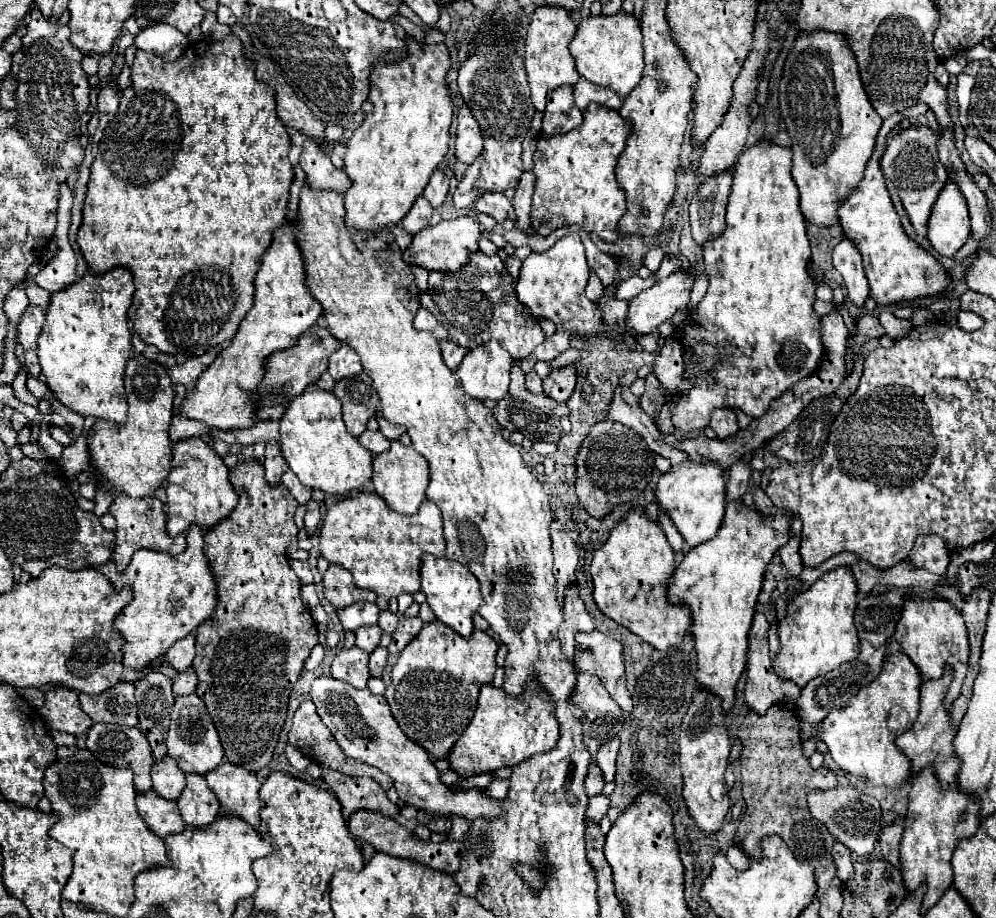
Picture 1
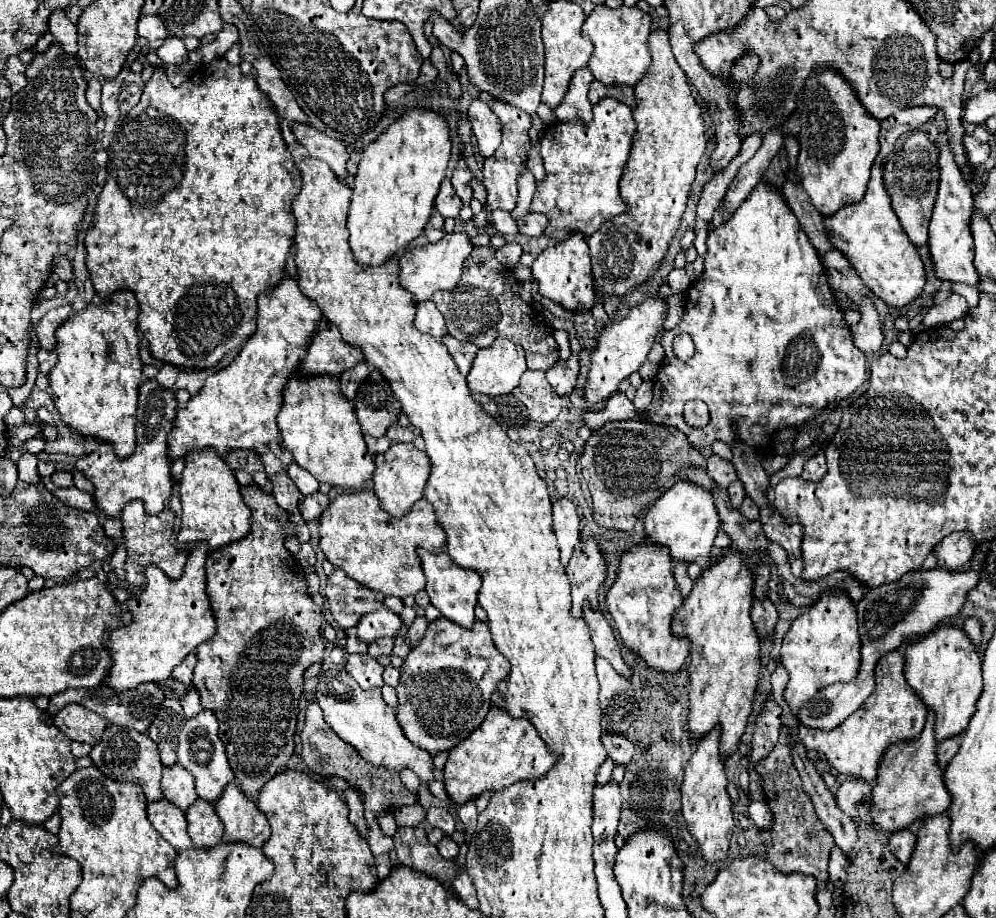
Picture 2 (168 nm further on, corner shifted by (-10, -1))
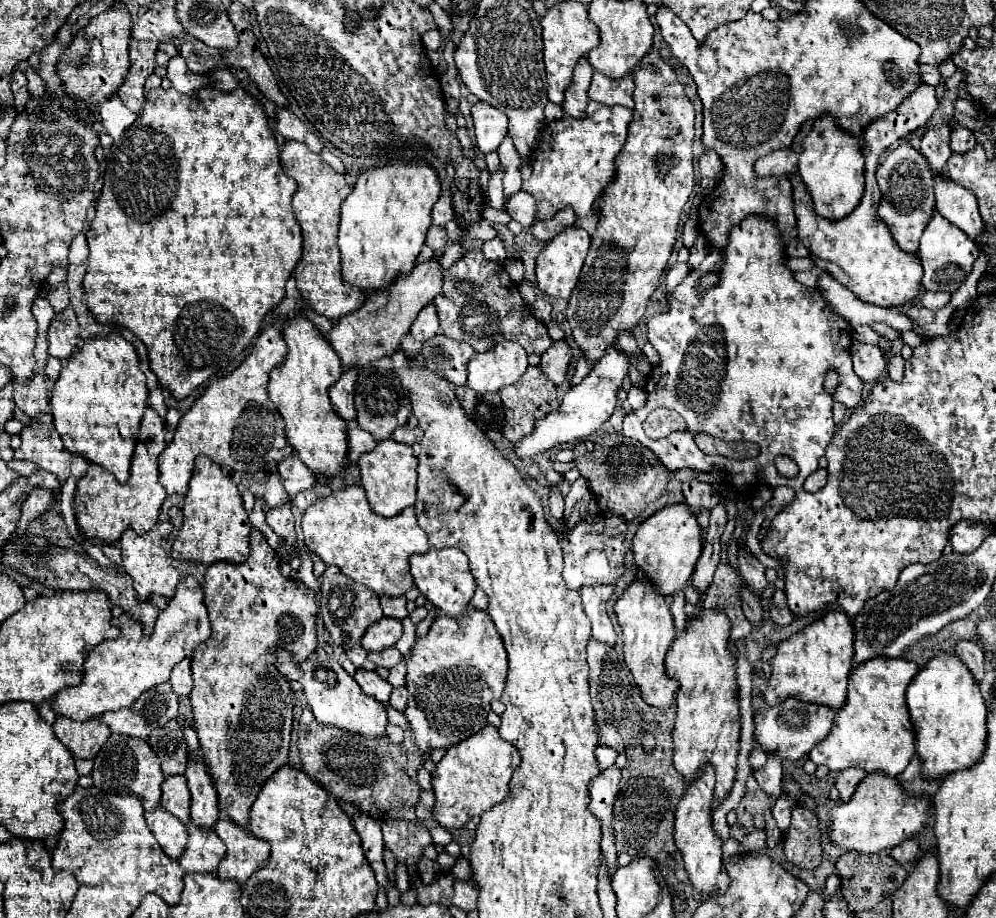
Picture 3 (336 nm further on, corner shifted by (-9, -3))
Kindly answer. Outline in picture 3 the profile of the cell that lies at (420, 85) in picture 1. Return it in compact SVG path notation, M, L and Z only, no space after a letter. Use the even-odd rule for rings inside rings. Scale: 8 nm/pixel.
M424 161L412 163L394 163L384 165L380 169L368 169L360 173L352 193L342 203L342 219L338 231L338 245L342 253L342 283L362 289L364 293L388 289L394 279L404 273L410 273L416 265L416 257L426 241L426 233L430 229L432 207L440 197L440 181L436 171Z

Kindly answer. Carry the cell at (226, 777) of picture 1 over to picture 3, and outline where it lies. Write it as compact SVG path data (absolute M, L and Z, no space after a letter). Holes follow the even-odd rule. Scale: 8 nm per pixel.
M220 819L214 831L226 845L226 857L216 871L218 879L234 879L240 887L244 887L248 877L270 859L268 841L258 841L252 833L248 833L248 829L238 827L230 819Z

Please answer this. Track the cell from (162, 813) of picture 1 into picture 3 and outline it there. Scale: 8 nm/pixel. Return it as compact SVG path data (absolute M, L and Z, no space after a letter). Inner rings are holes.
M160 807L154 811L144 811L144 817L148 823L148 829L156 837L162 851L170 859L178 859L184 853L186 841L188 841L186 825L178 821L174 815L170 815L168 811L162 811Z

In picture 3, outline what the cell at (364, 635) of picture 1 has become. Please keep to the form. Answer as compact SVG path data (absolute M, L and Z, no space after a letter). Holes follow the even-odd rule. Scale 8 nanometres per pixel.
M390 647L390 649L384 649L384 651L378 651L378 653L368 653L368 659L372 663L376 663L378 667L386 667L386 669L392 669L396 663L402 661L402 655L396 647Z

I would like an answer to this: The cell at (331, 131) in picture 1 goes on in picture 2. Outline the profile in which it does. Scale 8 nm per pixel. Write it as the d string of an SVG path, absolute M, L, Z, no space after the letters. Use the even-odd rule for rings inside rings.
M295 123L293 125L293 133L297 137L297 141L309 151L309 157L321 159L325 161L331 171L341 179L341 183L347 183L347 145L341 139L329 137L323 131L317 131L311 125L305 123Z

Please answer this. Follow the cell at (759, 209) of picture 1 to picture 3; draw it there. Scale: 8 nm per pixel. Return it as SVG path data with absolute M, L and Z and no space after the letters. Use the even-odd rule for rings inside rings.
M750 215L738 227L734 227L730 231L728 247L724 251L712 249L700 263L700 267L692 269L676 289L666 291L666 301L670 305L670 311L664 315L658 313L646 323L648 343L658 351L660 363L646 379L646 405L624 417L622 433L646 445L672 473L686 467L704 473L712 469L724 471L728 475L726 483L736 493L744 493L746 489L760 483L772 489L782 485L794 491L802 489L806 477L818 469L818 459L824 455L824 449L836 431L836 425L832 421L834 401L844 403L846 409L854 409L862 401L864 385L852 371L850 359L850 325L828 307L816 287L804 287L792 277L792 271L784 265L784 245L782 237L778 237L774 221L758 215ZM716 263L722 263L718 285L708 289L702 297L696 295L696 283ZM830 369L838 371L840 375L840 387L836 395L828 395L822 385ZM656 407L676 411L684 419L688 433L670 433L668 437L658 441L648 439L642 423ZM698 433L708 433L720 441L754 441L760 445L762 453L746 461L730 461L722 455L706 455L698 449L694 441ZM778 455L786 455L796 461L796 465L800 467L800 475L796 481L788 481L786 477L778 475L774 465L774 459Z

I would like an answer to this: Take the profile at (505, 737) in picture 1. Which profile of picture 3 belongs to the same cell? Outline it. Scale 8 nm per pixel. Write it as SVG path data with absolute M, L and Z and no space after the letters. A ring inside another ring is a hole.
M492 725L482 727L476 735L446 749L446 755L432 773L432 789L436 795L436 803L432 809L434 819L442 827L460 829L470 821L470 817L482 815L492 805L502 803L502 799L508 797L508 781L518 765L518 749L512 743L502 741L496 727Z

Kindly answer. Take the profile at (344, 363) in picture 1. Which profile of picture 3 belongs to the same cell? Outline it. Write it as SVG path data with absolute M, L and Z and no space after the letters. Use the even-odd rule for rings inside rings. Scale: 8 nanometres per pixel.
M350 369L342 373L342 377L330 387L330 401L334 405L334 411L344 421L354 419L354 383L356 383L356 371Z

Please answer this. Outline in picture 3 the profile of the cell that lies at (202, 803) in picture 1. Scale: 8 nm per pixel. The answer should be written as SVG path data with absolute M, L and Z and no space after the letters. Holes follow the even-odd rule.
M188 825L188 847L180 857L180 867L186 873L210 873L216 871L226 847L218 839L218 835L212 829L198 829L194 825Z

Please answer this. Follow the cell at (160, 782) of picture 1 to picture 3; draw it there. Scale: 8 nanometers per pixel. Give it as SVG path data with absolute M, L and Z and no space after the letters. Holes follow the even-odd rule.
M174 775L168 777L162 783L162 809L178 817L182 823L190 823L190 791L186 787L186 777L184 775Z

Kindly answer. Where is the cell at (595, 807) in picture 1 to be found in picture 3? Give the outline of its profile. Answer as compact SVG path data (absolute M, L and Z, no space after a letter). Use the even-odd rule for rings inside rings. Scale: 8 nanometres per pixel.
M616 765L604 769L598 777L590 781L590 811L602 823L602 859L608 863L610 873L618 869L616 851L614 851L614 835L612 835L612 805L618 795L620 769Z

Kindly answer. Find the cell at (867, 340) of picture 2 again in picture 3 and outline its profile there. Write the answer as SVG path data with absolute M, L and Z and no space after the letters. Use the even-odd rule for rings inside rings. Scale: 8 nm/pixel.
M854 341L850 353L854 361L854 373L864 383L874 383L876 379L880 379L886 369L886 361L876 345L864 345L860 341Z

